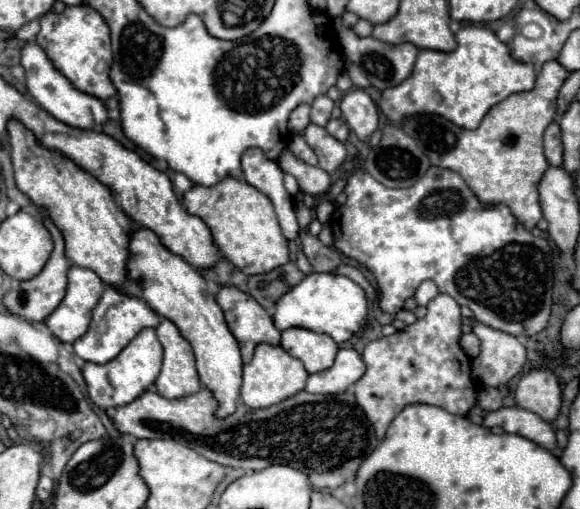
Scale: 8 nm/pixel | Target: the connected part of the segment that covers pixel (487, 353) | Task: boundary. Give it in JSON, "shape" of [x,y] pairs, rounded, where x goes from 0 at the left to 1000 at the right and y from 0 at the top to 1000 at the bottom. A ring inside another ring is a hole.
{"shape":[[[814,627],[814,650],[831,670],[828,697],[814,709],[814,741],[838,760],[866,760],[893,737],[907,713],[903,674],[869,650]]]}

